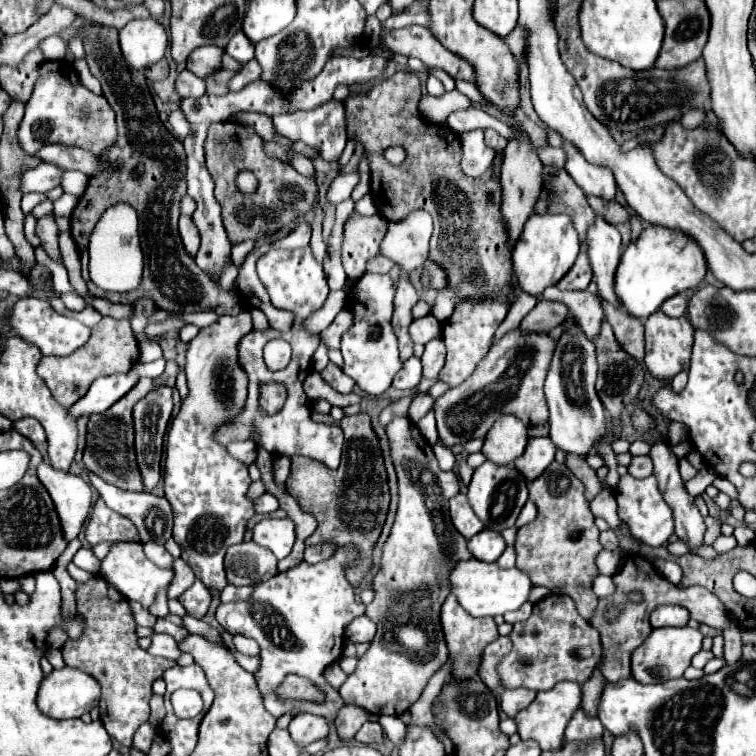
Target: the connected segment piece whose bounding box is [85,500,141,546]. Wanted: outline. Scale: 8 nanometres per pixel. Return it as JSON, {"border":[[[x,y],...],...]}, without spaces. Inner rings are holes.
{"border":[[[97,500],[93,506],[93,514],[85,528],[85,538],[91,546],[95,546],[99,542],[109,542],[109,540],[141,542],[135,524],[131,524],[131,520],[127,520],[125,516],[111,512],[103,504],[103,500]]]}

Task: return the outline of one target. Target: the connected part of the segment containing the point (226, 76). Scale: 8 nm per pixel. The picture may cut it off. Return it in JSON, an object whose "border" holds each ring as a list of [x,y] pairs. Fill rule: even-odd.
{"border":[[[219,70],[215,76],[207,78],[207,94],[225,94],[227,92],[227,82],[235,76],[235,72],[231,70]]]}

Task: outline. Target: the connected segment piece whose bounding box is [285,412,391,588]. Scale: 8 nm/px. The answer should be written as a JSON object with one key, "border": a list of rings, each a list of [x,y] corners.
{"border":[[[359,412],[355,416],[345,416],[339,422],[339,426],[345,432],[341,466],[337,470],[329,470],[323,464],[309,460],[305,456],[291,456],[293,464],[285,488],[301,504],[301,508],[313,514],[319,522],[317,530],[305,540],[307,546],[319,546],[325,542],[361,546],[367,564],[363,564],[363,570],[347,572],[347,580],[357,588],[363,582],[365,574],[371,570],[369,560],[373,554],[373,546],[383,530],[385,514],[389,512],[391,494],[387,486],[387,472],[385,472],[379,440],[373,430],[371,418],[365,412]]]}

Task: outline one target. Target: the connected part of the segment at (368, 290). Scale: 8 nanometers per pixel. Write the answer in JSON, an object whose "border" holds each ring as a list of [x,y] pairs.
{"border":[[[363,274],[357,280],[357,294],[351,294],[349,306],[353,310],[353,328],[343,336],[341,340],[341,354],[343,354],[343,372],[355,380],[355,384],[369,396],[381,396],[389,386],[393,376],[401,370],[401,360],[399,360],[399,350],[397,350],[397,338],[391,330],[391,314],[393,314],[393,296],[395,296],[395,286],[387,274]]]}

